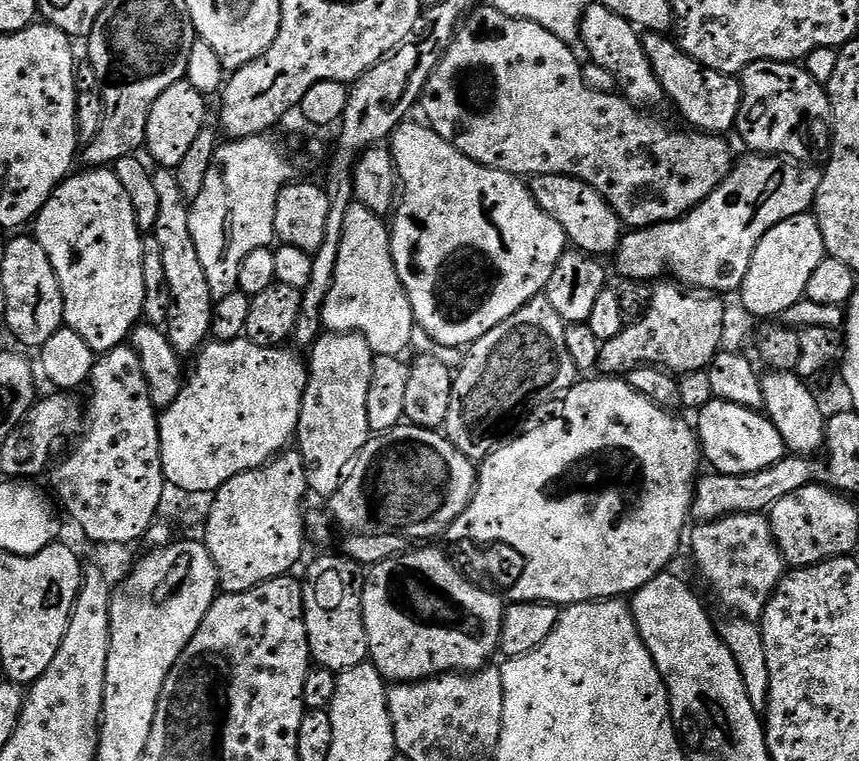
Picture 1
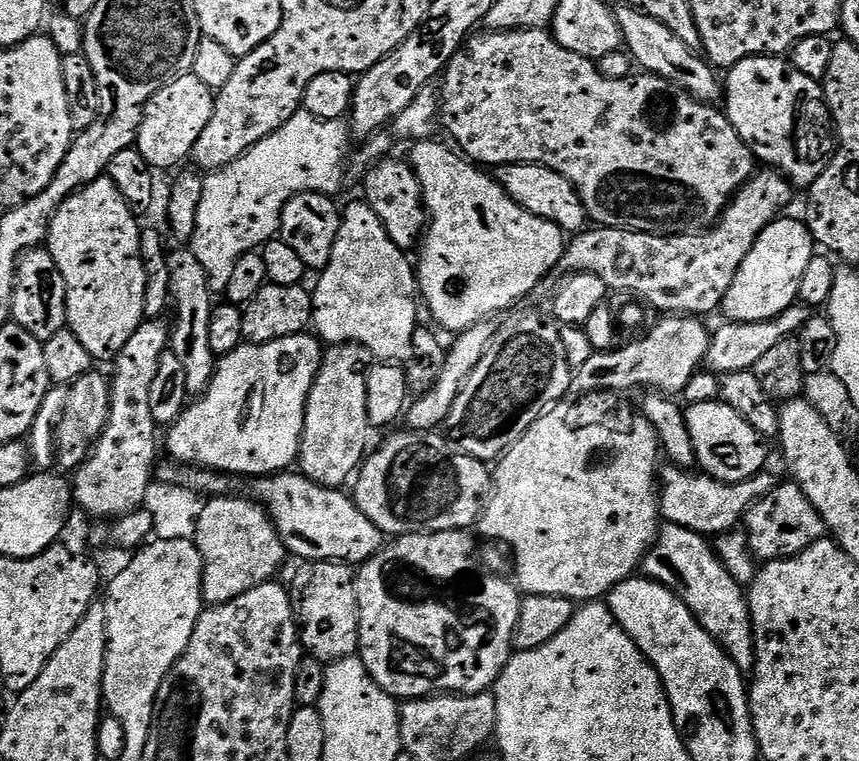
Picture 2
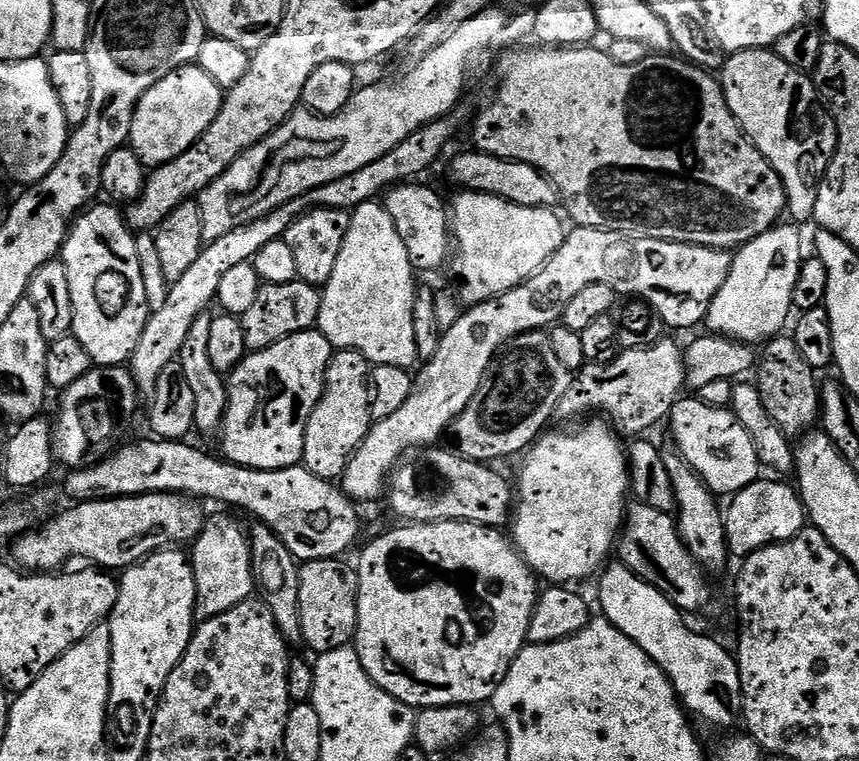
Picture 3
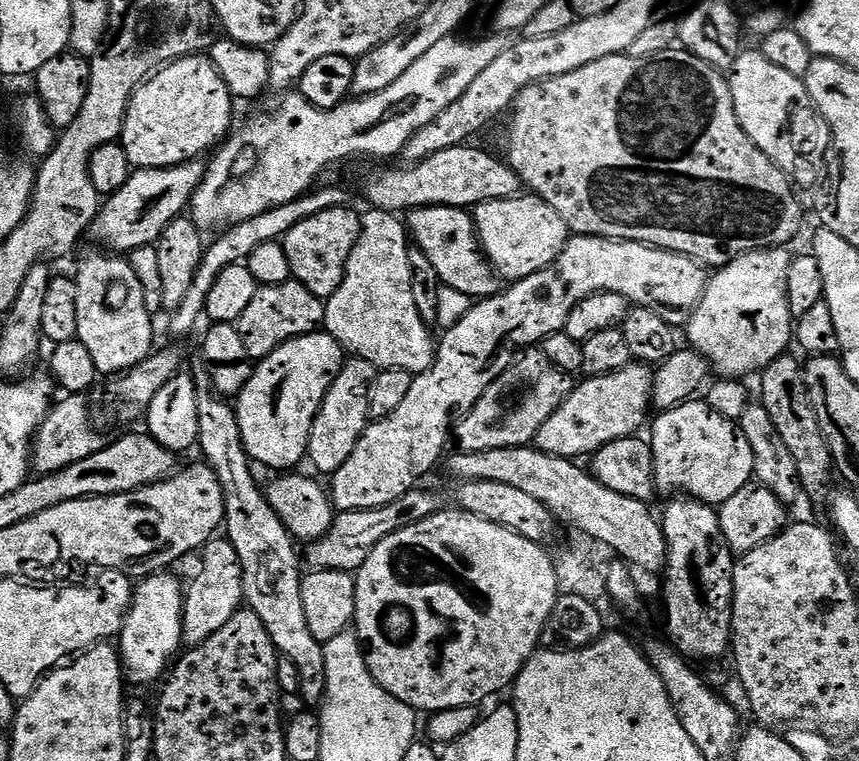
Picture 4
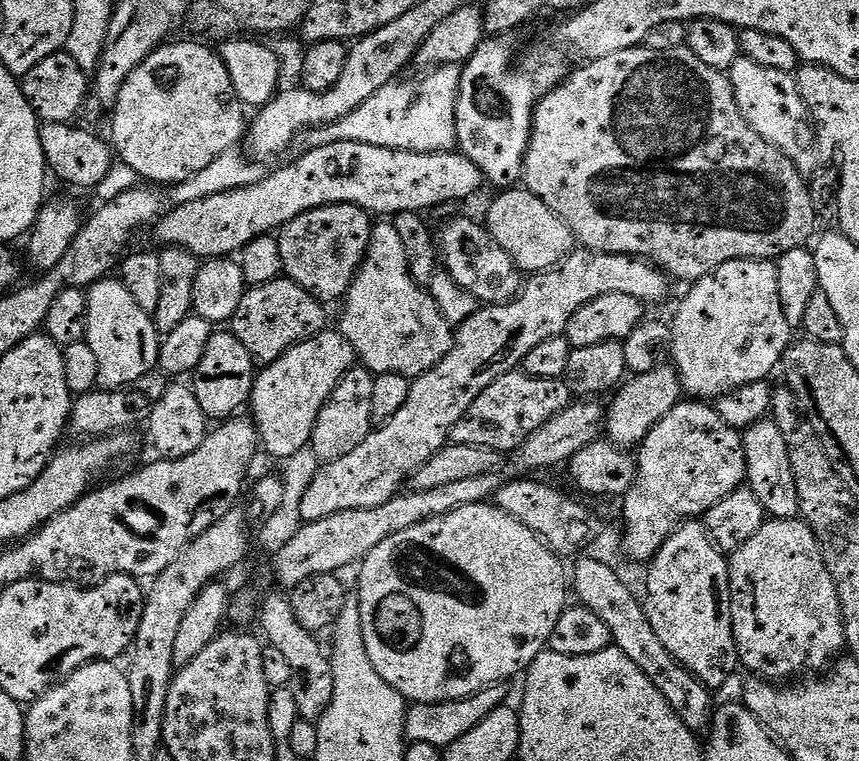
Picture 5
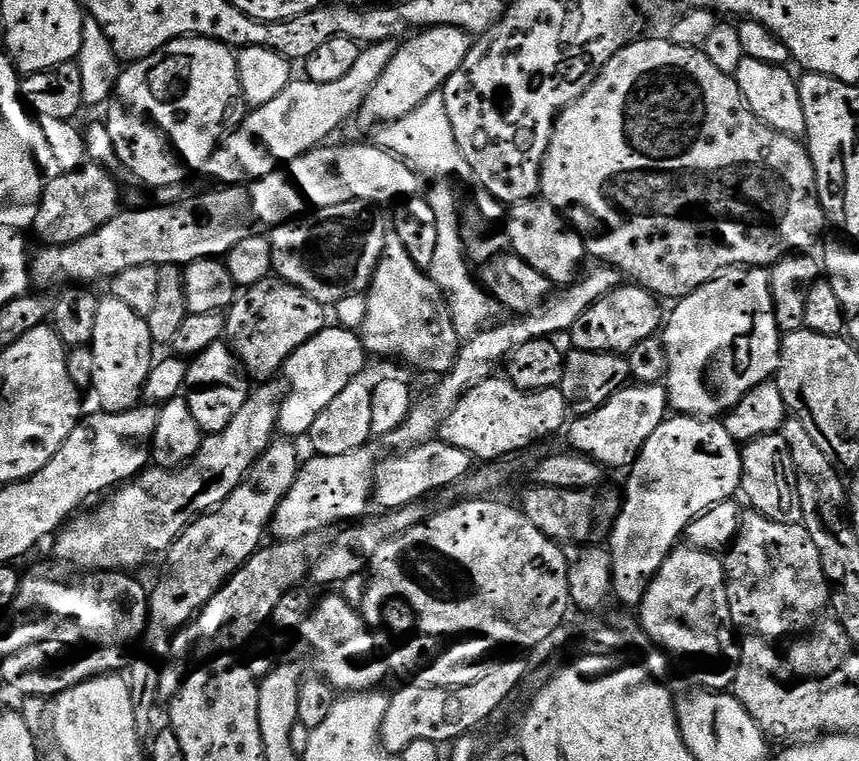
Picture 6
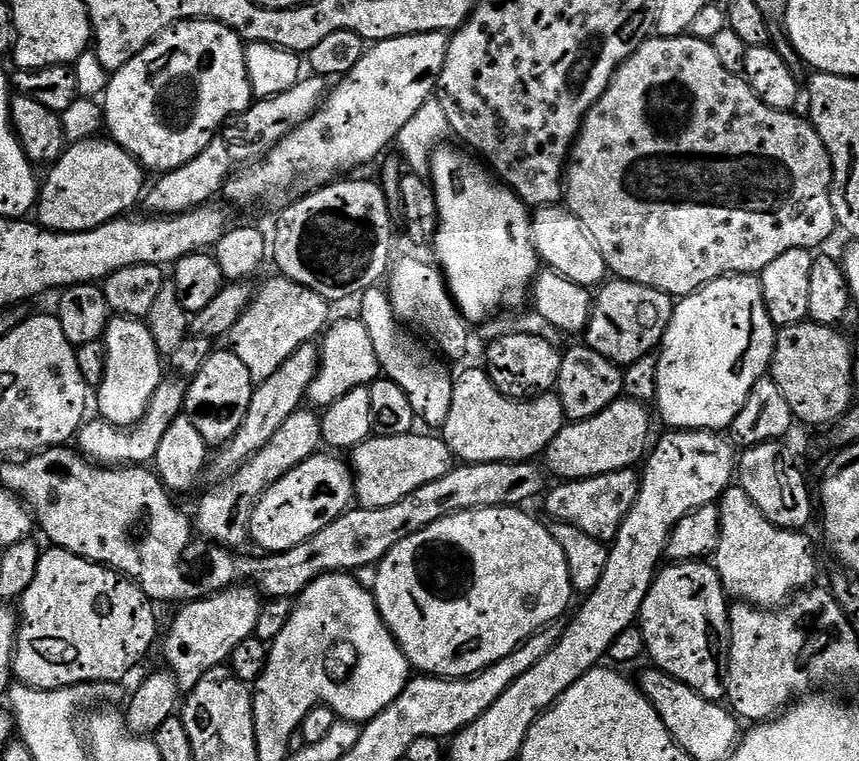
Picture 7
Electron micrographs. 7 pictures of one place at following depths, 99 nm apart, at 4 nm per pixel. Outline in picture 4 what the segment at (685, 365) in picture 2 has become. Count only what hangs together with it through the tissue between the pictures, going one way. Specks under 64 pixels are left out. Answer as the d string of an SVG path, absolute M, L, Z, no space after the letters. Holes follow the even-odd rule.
M633 362L622 370L589 376L581 379L564 399L562 406L542 422L534 447L539 452L569 458L591 457L602 446L618 438L635 436L649 419L652 408L652 378L654 372L649 365ZM648 416L648 417L647 417Z

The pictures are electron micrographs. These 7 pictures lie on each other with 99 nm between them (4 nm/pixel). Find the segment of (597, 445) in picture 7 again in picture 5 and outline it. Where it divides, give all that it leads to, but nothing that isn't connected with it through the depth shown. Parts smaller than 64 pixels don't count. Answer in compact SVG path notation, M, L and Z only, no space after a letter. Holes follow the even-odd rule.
M671 363L664 364L658 370L650 370L650 374L633 375L615 393L616 405L606 412L606 436L612 443L625 450L635 449L644 443L644 439L674 410L682 400L680 373Z

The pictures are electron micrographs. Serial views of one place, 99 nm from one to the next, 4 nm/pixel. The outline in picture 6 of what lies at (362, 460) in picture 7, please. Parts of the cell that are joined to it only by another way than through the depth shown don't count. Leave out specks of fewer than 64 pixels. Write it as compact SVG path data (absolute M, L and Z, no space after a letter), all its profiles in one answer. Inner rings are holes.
M434 438L428 444L419 444L417 448L406 448L395 454L385 455L376 467L376 487L374 500L384 510L401 508L407 504L423 501L431 492L440 492L443 488L459 485L460 481L472 471L474 457L458 446L450 446L445 440Z

